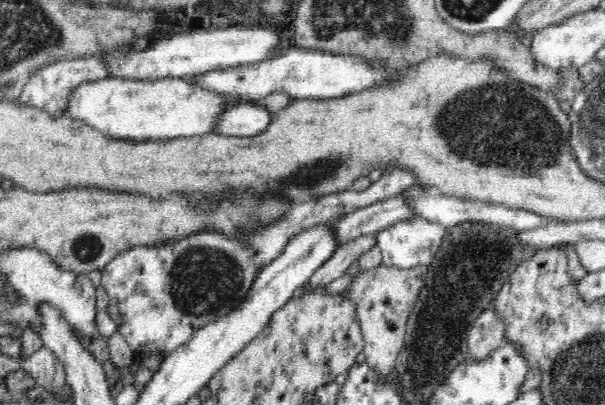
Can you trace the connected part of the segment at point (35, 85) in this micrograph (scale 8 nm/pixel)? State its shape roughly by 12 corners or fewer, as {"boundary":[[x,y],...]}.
{"boundary":[[100,56],[41,67],[17,100],[64,115],[72,89],[109,77]]}

